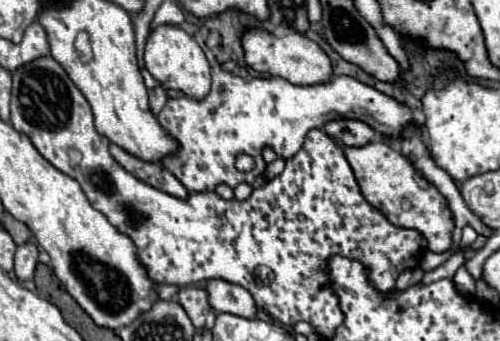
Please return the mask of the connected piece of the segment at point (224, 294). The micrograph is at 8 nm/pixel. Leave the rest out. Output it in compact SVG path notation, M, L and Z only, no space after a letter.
M215 278L207 280L203 284L203 290L207 292L209 304L215 312L229 312L243 318L255 318L255 300L243 286Z

